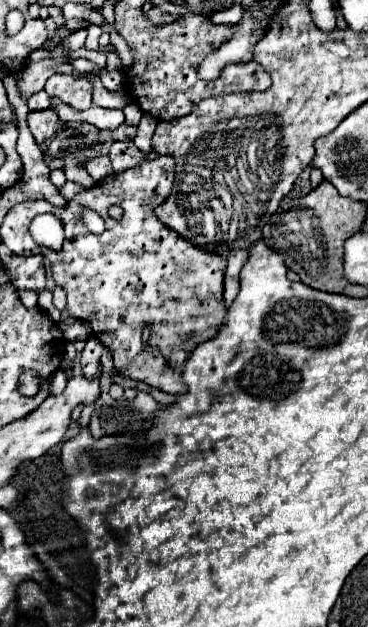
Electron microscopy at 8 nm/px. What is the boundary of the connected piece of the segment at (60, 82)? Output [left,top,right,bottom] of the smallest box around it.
[45,74,93,110]

